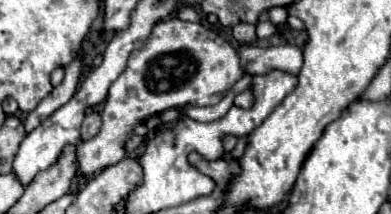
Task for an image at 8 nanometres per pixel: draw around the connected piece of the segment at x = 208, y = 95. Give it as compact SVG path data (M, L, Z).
M178 17L158 21L144 47L130 53L124 73L112 83L102 107L102 127L98 135L78 143L78 175L90 177L124 159L124 141L132 135L132 127L150 115L162 113L168 107L182 109L188 103L200 107L214 105L242 75L244 71L240 69L236 49L210 27Z

